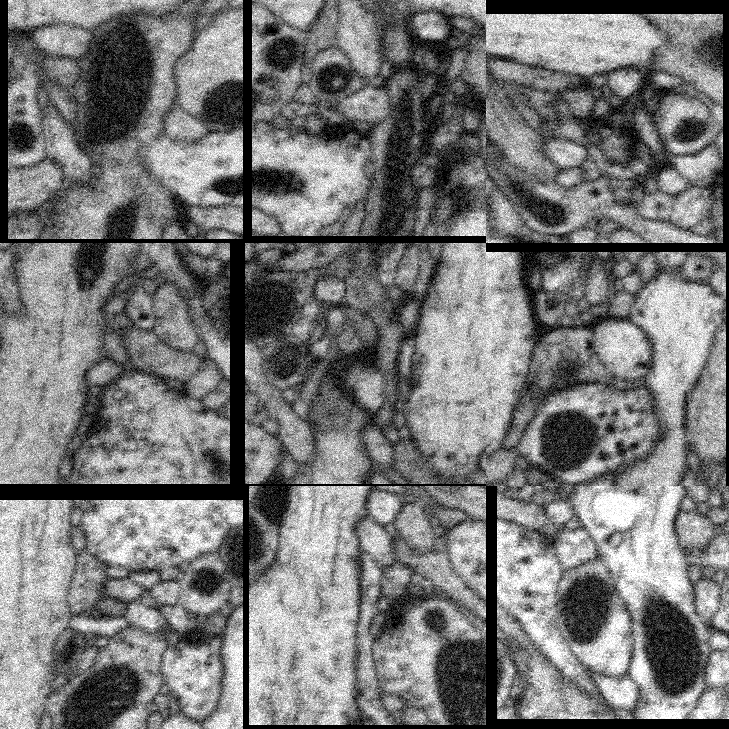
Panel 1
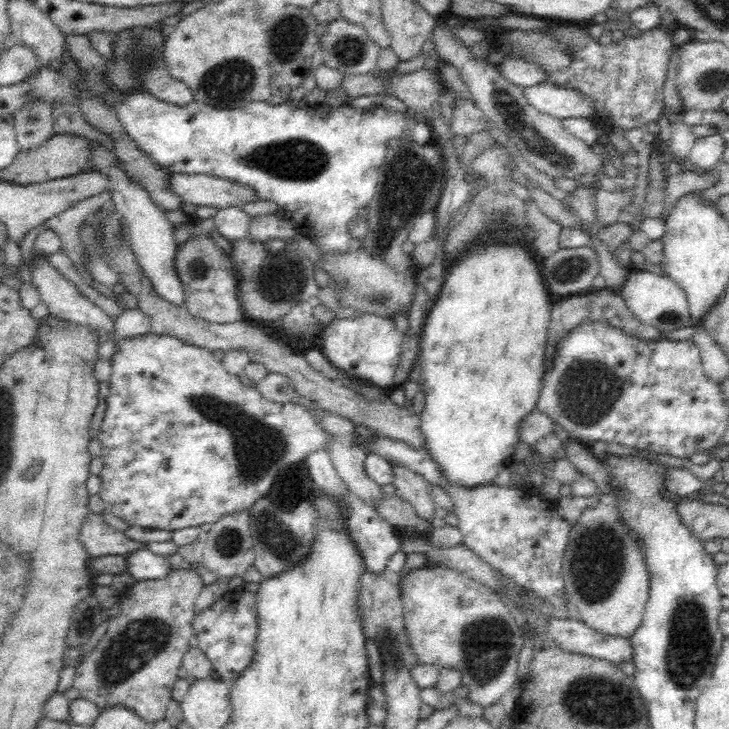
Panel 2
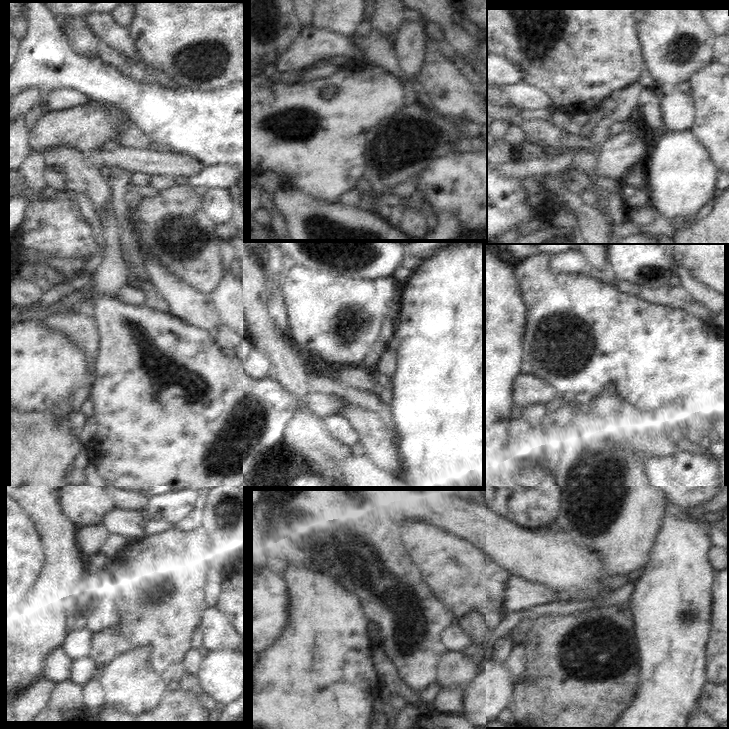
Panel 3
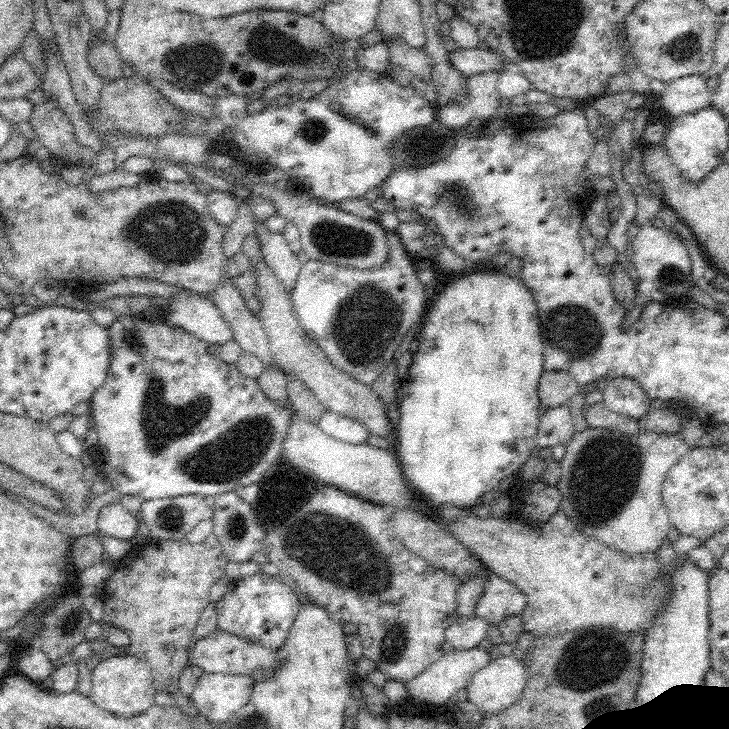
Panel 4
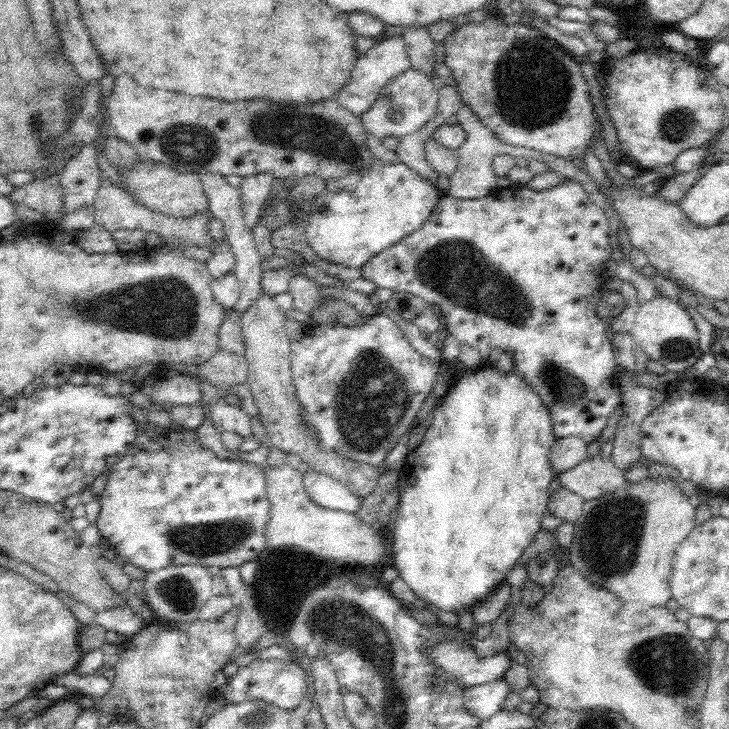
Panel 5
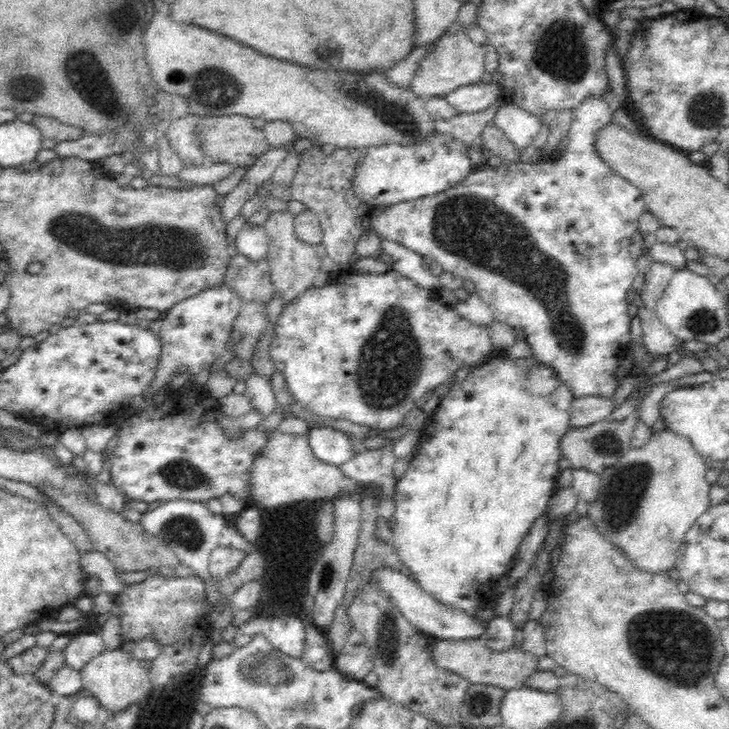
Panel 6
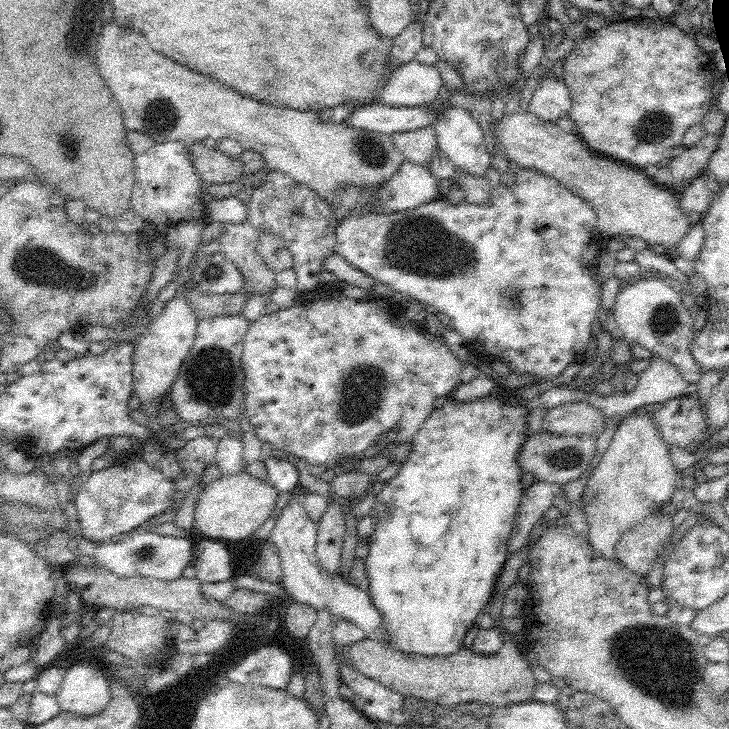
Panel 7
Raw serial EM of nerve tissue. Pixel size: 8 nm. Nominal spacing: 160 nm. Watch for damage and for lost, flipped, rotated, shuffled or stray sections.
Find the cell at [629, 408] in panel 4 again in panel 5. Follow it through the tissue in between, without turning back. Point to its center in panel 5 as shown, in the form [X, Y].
[639, 402]

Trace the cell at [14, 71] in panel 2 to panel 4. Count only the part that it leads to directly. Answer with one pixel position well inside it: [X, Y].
[16, 78]

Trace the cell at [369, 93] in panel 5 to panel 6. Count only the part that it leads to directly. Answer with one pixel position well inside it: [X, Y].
[437, 8]

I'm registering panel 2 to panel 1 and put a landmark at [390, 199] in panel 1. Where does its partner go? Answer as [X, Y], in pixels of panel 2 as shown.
[398, 170]

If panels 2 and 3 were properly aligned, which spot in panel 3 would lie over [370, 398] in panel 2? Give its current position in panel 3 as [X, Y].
[349, 360]

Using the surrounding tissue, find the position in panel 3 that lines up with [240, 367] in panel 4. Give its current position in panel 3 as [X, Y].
[238, 369]

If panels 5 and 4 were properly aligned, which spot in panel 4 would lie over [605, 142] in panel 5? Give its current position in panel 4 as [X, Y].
[603, 72]

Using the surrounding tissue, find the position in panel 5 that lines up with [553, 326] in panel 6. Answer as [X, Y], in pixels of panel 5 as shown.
[531, 362]

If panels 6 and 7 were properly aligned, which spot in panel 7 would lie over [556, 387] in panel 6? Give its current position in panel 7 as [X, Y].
[523, 400]

